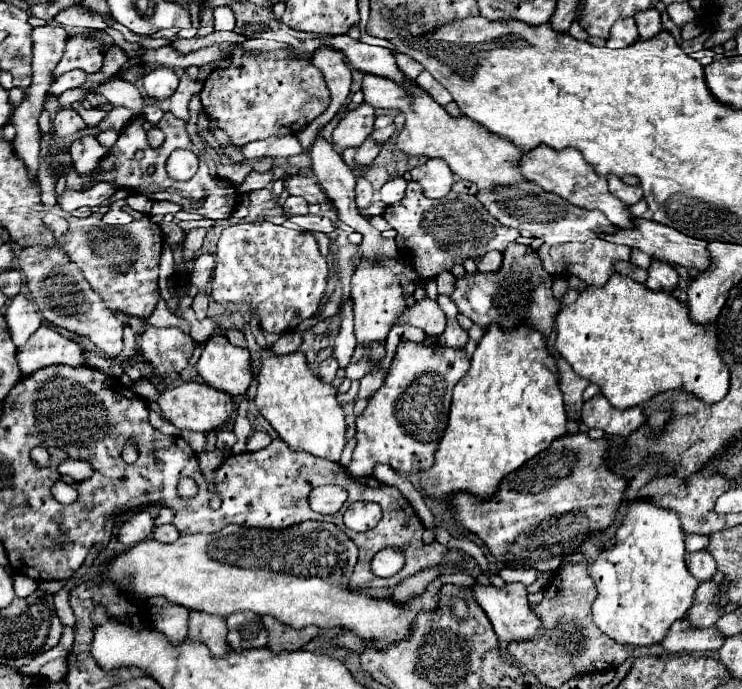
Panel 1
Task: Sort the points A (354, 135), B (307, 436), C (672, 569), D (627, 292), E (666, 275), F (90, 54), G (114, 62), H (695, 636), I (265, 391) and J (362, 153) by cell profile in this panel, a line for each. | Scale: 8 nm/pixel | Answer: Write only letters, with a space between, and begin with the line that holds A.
A
B I
C
D
E
F
G
H
J

